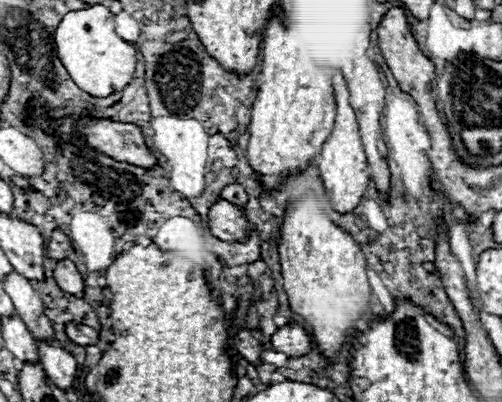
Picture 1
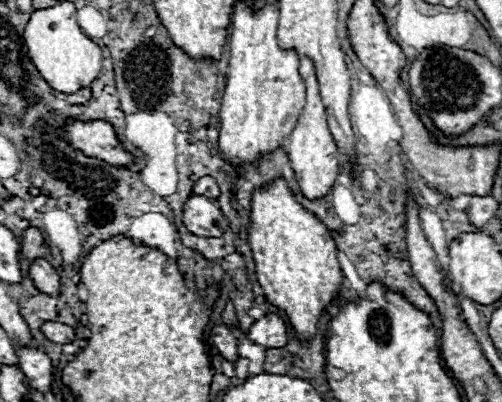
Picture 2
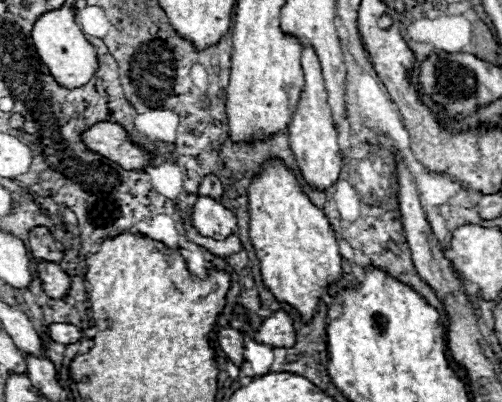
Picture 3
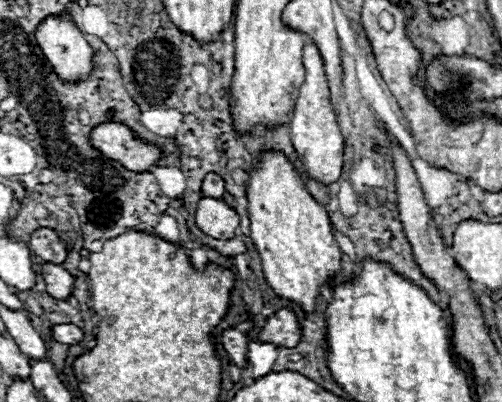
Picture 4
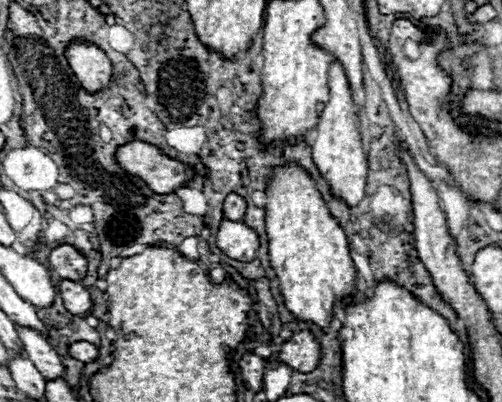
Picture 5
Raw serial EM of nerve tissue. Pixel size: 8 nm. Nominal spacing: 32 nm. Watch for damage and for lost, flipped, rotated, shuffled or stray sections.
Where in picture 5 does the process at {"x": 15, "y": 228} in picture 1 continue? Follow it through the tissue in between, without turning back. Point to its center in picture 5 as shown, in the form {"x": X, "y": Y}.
{"x": 31, "y": 280}

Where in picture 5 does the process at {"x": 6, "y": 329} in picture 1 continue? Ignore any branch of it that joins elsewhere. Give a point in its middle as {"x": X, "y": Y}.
{"x": 32, "y": 385}

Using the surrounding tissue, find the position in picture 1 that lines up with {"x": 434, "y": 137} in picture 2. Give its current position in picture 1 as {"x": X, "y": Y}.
{"x": 466, "y": 149}

